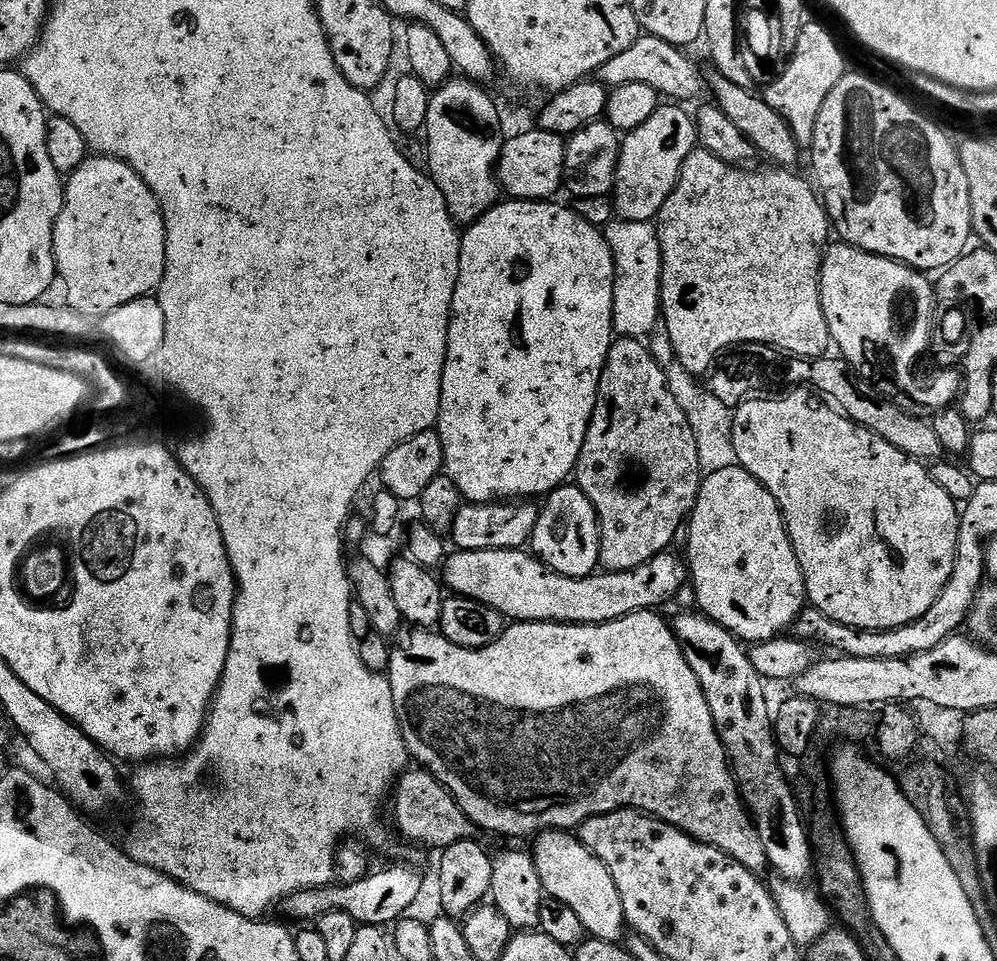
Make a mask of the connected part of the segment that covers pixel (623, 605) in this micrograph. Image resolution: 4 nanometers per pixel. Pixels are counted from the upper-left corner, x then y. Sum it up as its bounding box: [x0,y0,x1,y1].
[442,548,690,624]

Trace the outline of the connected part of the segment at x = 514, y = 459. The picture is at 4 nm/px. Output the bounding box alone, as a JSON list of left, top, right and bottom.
[435,199,616,502]

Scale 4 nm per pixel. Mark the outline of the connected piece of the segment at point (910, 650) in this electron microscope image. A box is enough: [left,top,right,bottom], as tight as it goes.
[794,568,981,660]

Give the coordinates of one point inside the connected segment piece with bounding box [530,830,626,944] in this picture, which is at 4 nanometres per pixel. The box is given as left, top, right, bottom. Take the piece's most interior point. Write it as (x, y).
(570, 872)

